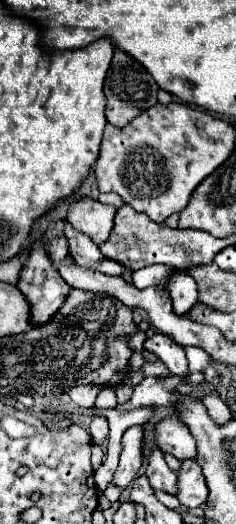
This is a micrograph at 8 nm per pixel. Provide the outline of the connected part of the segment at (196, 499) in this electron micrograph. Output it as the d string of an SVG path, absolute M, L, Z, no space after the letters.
M187 459L181 463L181 471L177 473L179 485L179 503L185 507L199 507L207 501L207 485L197 461Z

